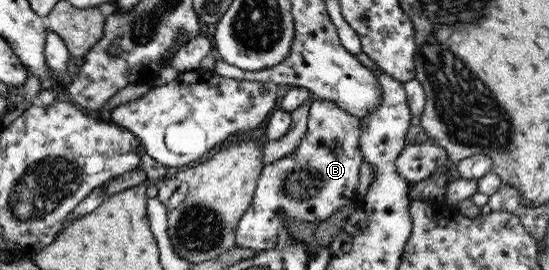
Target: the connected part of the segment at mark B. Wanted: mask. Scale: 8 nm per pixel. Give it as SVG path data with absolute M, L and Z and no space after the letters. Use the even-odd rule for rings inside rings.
M314 100L309 109L306 135L300 140L296 149L273 161L263 168L258 177L254 200L244 212L235 229L236 246L262 251L264 249L286 249L295 244L290 235L286 221L308 221L319 224L336 213L342 205L354 198L360 183L360 165L364 161L360 147L360 120L340 109L335 103Z

